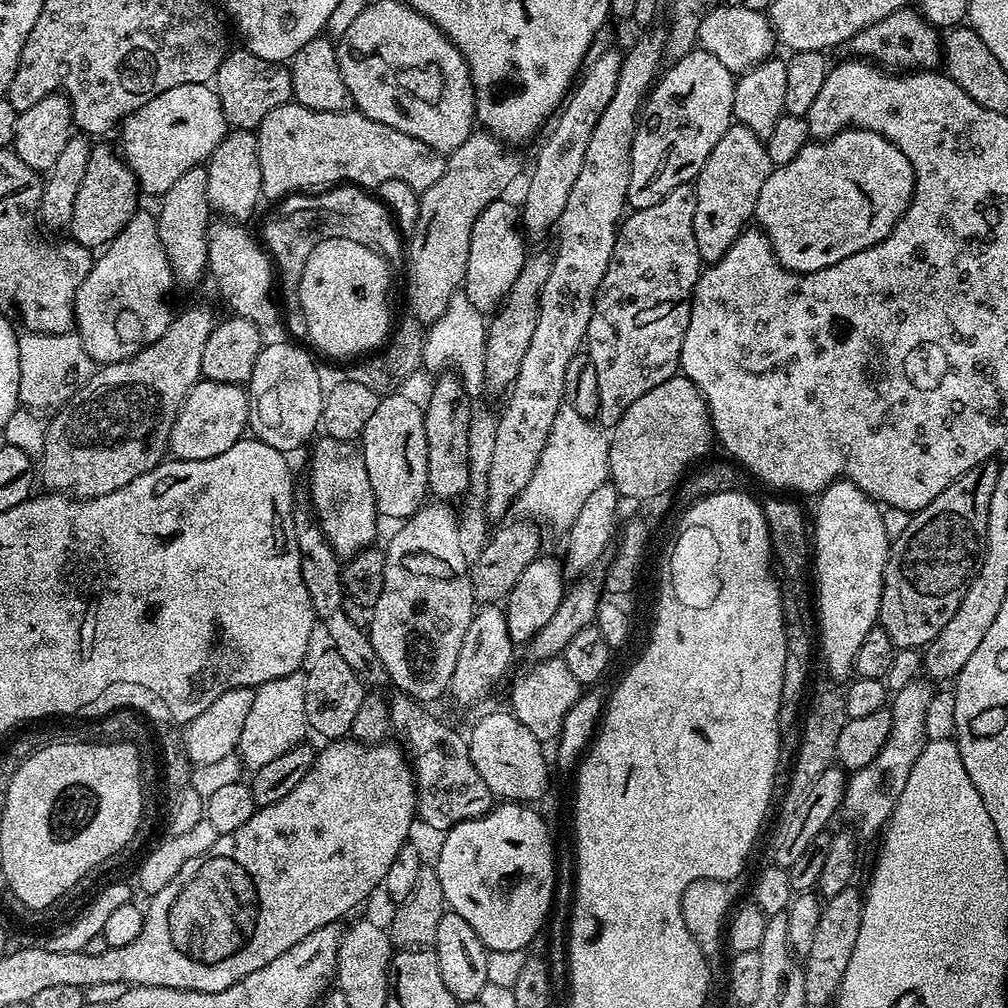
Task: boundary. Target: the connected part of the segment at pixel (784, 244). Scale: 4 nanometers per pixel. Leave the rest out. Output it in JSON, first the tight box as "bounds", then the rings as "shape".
{"bounds":[754,128,916,272],"shape":[[[845,128],[833,131],[829,136],[832,136],[829,140],[813,139],[806,146],[802,146],[802,150],[798,150],[794,162],[786,162],[773,167],[762,185],[761,193],[758,194],[754,215],[755,223],[770,242],[776,260],[783,268],[789,268],[791,272],[821,272],[842,262],[842,258],[850,258],[850,254],[858,254],[858,250],[866,250],[878,242],[882,242],[894,231],[902,214],[906,214],[912,201],[912,191],[916,189],[916,175],[910,166],[910,158],[906,158],[906,154],[902,154],[902,150],[898,150],[898,146],[894,146],[894,142],[890,142],[882,134],[871,132],[865,128]]]}

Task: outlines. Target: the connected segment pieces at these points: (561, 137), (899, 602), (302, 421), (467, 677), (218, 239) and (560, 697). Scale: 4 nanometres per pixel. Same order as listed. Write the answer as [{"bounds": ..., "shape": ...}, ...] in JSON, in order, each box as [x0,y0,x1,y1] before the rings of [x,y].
[{"bounds":[521,48,623,238],"shape":[[[616,48],[604,51],[598,58],[591,60],[583,67],[578,83],[563,103],[554,130],[547,136],[538,150],[534,168],[526,188],[524,204],[521,205],[521,225],[527,237],[542,238],[548,229],[559,223],[561,214],[566,208],[571,187],[582,170],[586,156],[587,143],[598,124],[610,99],[614,96],[621,73],[623,53]]]},{"bounds":[879,458,999,649],"shape":[[[989,458],[985,464],[966,470],[962,478],[950,482],[930,506],[915,513],[909,519],[906,530],[895,533],[888,550],[888,561],[884,567],[884,585],[880,603],[879,627],[890,634],[890,642],[897,649],[923,649],[954,618],[954,610],[962,602],[970,582],[976,576],[976,569],[984,557],[986,546],[986,522],[990,518],[990,496],[994,494],[994,482],[998,482],[999,463]]]},{"bounds":[246,343,326,454],"shape":[[[265,343],[256,356],[254,370],[246,385],[248,390],[248,428],[251,435],[259,438],[266,446],[274,446],[274,450],[285,454],[292,454],[295,448],[302,447],[304,443],[307,445],[317,435],[317,433],[315,434],[316,428],[318,432],[324,414],[326,388],[325,385],[320,385],[320,372],[316,369],[315,362],[312,361],[313,353],[307,347],[305,348],[299,348],[296,344]]]},{"bounds":[447,605,514,704],"shape":[[[481,605],[473,613],[469,629],[462,638],[457,665],[450,678],[447,695],[456,704],[476,704],[500,679],[503,678],[511,660],[514,645],[506,627],[506,618],[501,605]]]},{"bounds":[208,218,276,326],"shape":[[[216,218],[208,226],[208,267],[220,296],[232,307],[237,316],[257,326],[272,324],[276,320],[276,304],[272,301],[274,265],[261,241],[247,232],[247,227],[227,218]]]},{"bounds":[510,658,582,742],"shape":[[[562,658],[541,660],[525,674],[521,680],[516,680],[512,684],[512,705],[510,711],[513,716],[534,734],[542,742],[555,741],[563,726],[563,719],[570,713],[570,708],[578,702],[582,685],[574,674],[566,667],[566,662]]]}]

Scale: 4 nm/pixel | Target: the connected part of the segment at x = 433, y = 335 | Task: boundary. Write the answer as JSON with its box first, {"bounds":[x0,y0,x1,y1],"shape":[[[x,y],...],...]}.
{"bounds":[424,290,486,394],"shape":[[[457,290],[450,298],[450,302],[446,306],[442,318],[435,320],[433,324],[427,325],[424,350],[425,369],[432,371],[432,374],[440,374],[445,370],[451,369],[455,375],[459,376],[464,382],[464,387],[469,393],[476,394],[479,388],[485,387],[484,383],[484,333],[486,331],[485,313],[479,312],[474,306],[474,302],[470,302],[470,298],[466,298],[463,291]]]}

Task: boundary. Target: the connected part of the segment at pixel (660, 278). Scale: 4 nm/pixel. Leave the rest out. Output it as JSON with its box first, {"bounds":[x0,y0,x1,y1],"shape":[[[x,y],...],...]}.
{"bounds":[586,184,702,430],"shape":[[[683,184],[670,190],[666,198],[654,202],[654,206],[629,211],[617,227],[614,254],[610,254],[610,266],[606,266],[606,274],[602,274],[602,282],[596,291],[586,337],[586,353],[597,374],[598,406],[595,419],[600,420],[604,430],[611,430],[622,414],[626,414],[626,410],[642,398],[642,394],[650,394],[654,386],[662,386],[662,382],[680,372],[682,338],[686,338],[696,279],[702,271],[694,234],[694,210],[693,185]]]}

